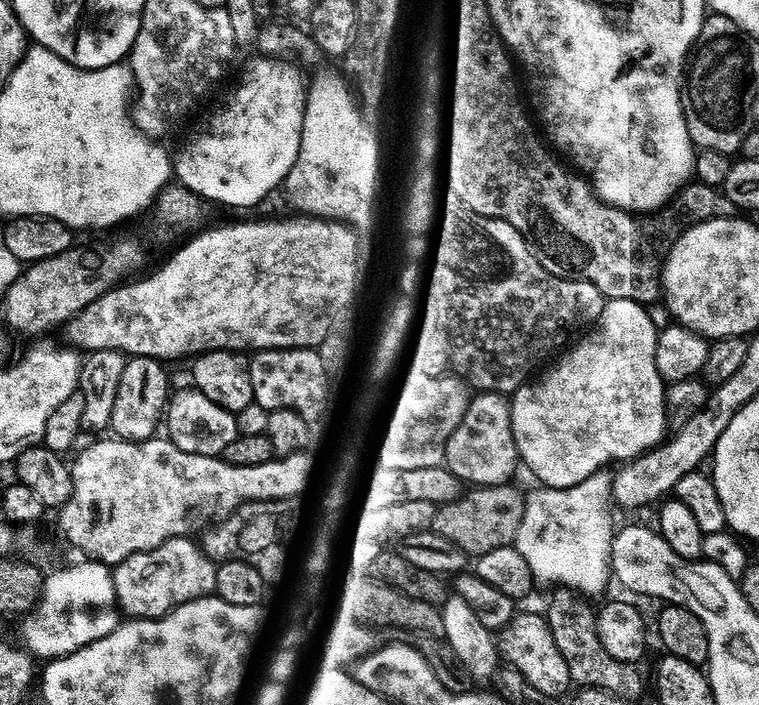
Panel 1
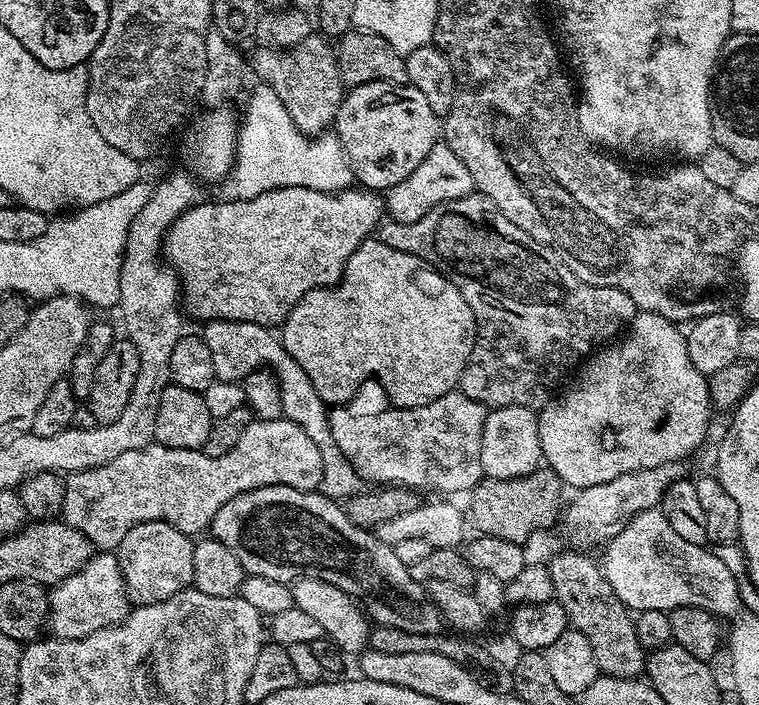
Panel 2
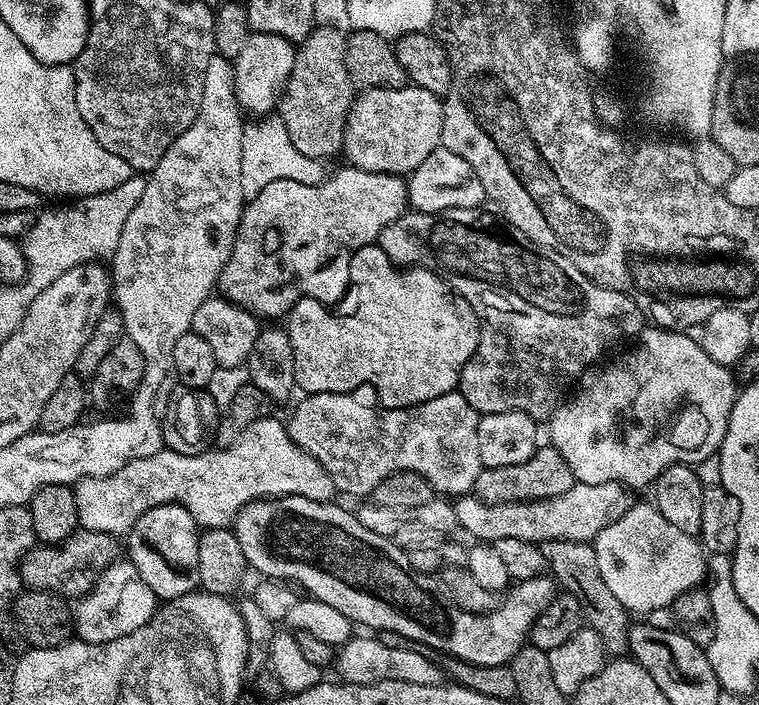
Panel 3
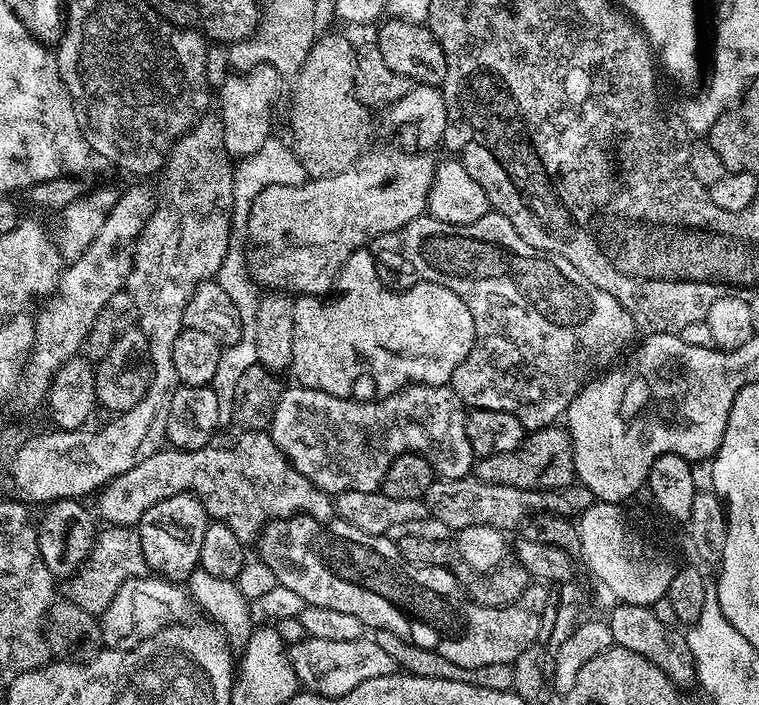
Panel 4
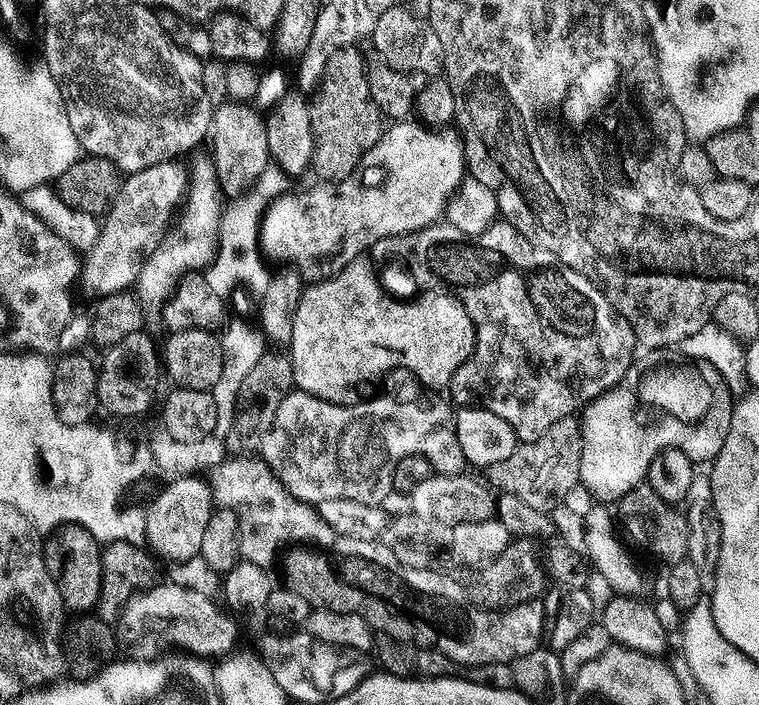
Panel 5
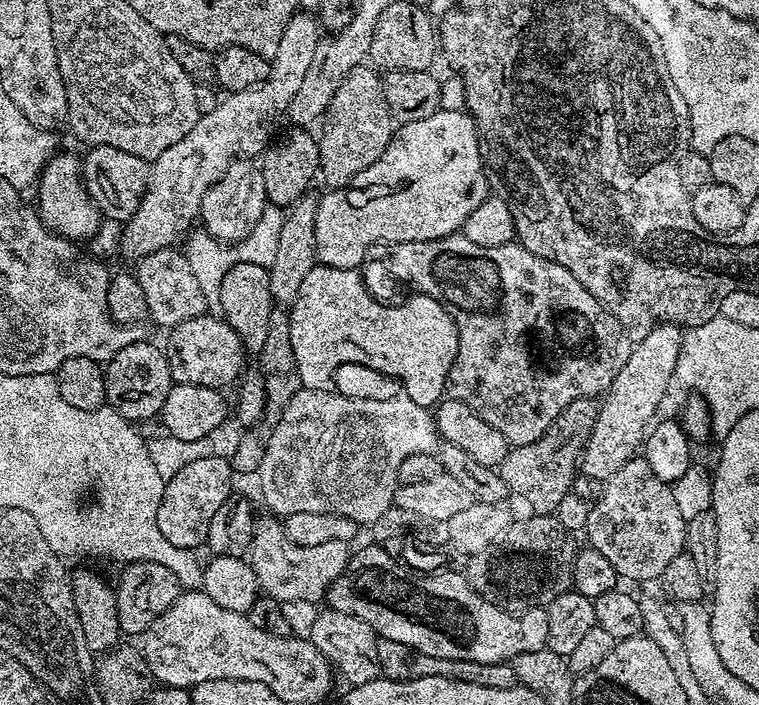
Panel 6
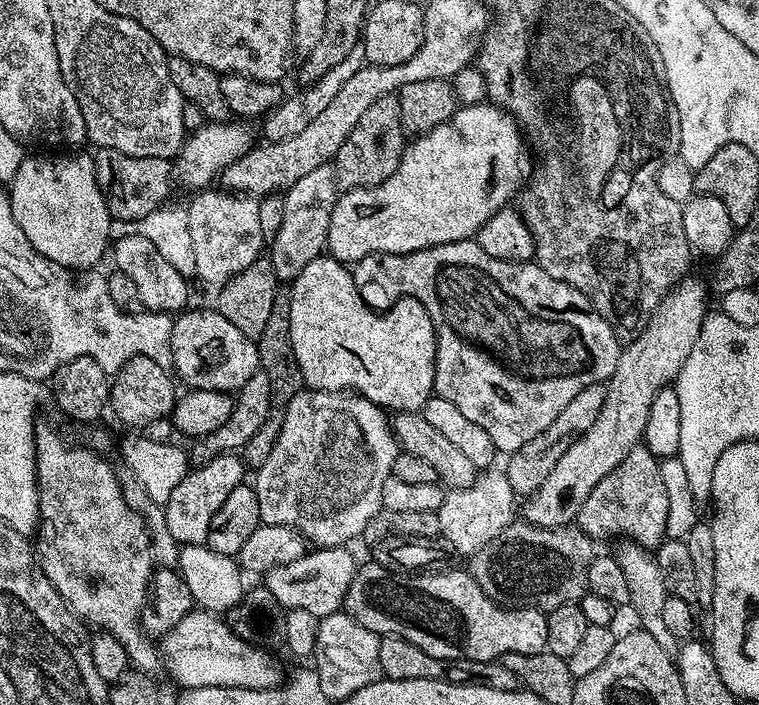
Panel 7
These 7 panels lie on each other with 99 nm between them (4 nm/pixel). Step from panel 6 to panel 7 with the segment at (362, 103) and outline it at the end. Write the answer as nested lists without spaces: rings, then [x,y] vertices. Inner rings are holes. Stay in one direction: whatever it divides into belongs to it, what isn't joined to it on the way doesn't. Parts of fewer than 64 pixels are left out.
[[[378,98],[378,102],[374,102],[366,114],[362,114],[362,122],[350,130],[350,138],[342,150],[338,150],[334,161],[337,185],[341,189],[351,190],[386,182],[386,178],[398,170],[398,162],[402,162],[405,147],[406,133],[400,121],[399,99]]]

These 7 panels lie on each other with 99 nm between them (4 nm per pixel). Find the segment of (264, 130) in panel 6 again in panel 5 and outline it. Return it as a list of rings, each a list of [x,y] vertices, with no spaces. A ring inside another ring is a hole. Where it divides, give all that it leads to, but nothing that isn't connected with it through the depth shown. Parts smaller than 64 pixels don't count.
[[[176,158],[163,160],[146,170],[131,173],[121,183],[120,193],[112,201],[112,205],[109,206],[106,215],[103,217],[97,242],[82,260],[79,283],[82,288],[84,284],[85,290],[92,295],[92,298],[109,296],[114,292],[123,292],[135,285],[146,253],[153,246],[160,243],[164,233],[168,231],[173,223],[174,217],[177,215],[178,209],[185,198],[185,192],[188,190],[189,169],[184,164],[183,166],[180,165],[180,162]]]

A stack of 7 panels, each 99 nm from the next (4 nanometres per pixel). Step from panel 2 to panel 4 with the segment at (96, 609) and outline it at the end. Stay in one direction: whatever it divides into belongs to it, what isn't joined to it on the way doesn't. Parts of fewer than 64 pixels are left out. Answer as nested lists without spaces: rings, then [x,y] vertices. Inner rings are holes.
[[[152,574],[130,578],[130,582],[122,582],[118,594],[114,594],[114,602],[110,602],[110,606],[106,606],[106,610],[98,617],[103,647],[123,652],[130,650],[163,628],[187,621],[188,608],[190,597],[179,583]]]

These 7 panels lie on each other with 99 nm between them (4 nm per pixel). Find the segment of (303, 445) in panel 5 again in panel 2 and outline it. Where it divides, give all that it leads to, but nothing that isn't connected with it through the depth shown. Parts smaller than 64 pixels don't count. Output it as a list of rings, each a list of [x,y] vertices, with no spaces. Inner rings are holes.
[[[459,390],[447,392],[442,394],[442,398],[434,398],[434,402],[417,408],[394,408],[388,406],[385,407],[385,412],[351,412],[350,409],[351,407],[348,406],[333,407],[328,413],[328,425],[341,454],[350,461],[356,473],[365,481],[377,480],[375,483],[380,486],[403,486],[413,490],[429,488],[432,492],[464,492],[464,494],[468,494],[480,483],[484,476],[484,471],[482,470],[482,426],[486,422],[489,409],[485,405],[474,402],[474,398],[466,398],[464,392]]]

